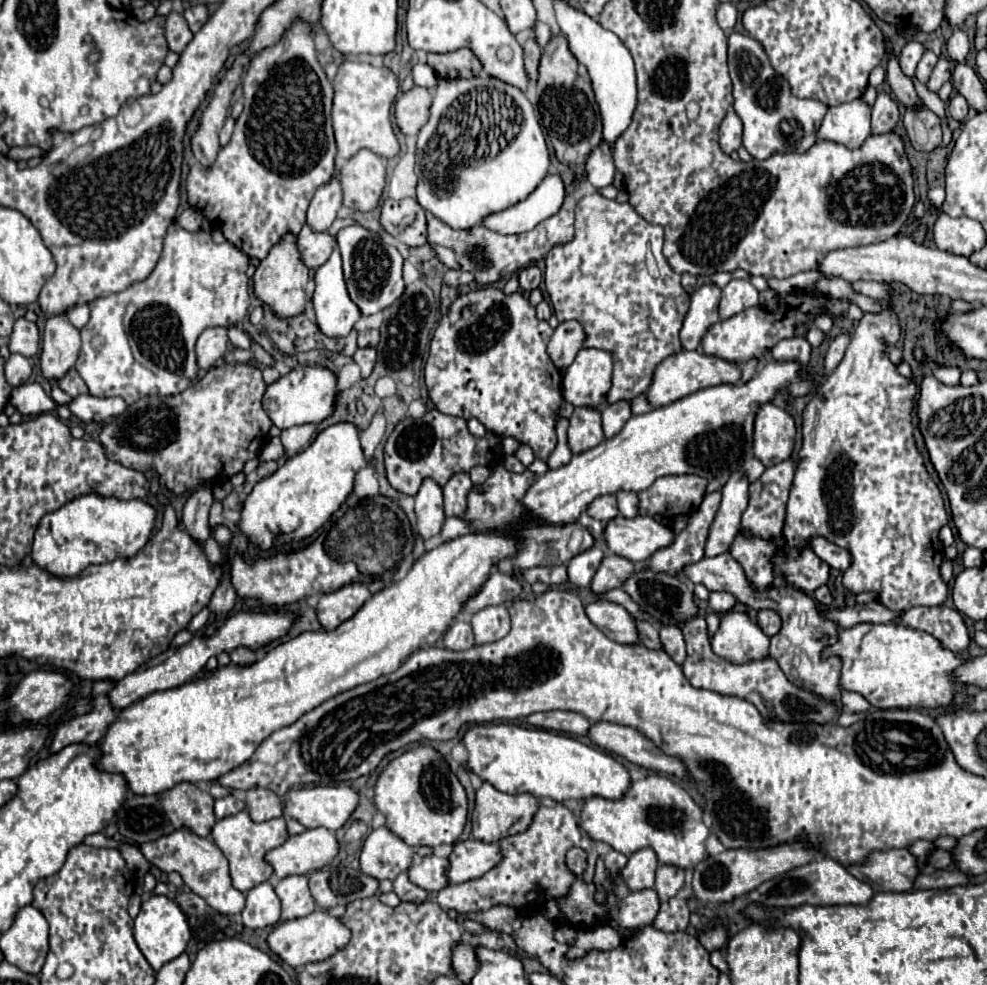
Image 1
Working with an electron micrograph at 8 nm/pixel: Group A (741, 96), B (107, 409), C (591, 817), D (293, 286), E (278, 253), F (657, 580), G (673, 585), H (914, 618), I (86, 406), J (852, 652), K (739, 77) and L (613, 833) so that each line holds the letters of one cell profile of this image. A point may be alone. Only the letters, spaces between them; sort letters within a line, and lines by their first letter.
A K
B I
C L
D E
F G
H
J

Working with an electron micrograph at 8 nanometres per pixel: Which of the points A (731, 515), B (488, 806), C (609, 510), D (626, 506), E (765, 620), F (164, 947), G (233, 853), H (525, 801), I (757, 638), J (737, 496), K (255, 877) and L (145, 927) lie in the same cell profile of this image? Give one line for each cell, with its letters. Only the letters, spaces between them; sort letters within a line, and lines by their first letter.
A J
B H
C
D
E
F L
G K
I

